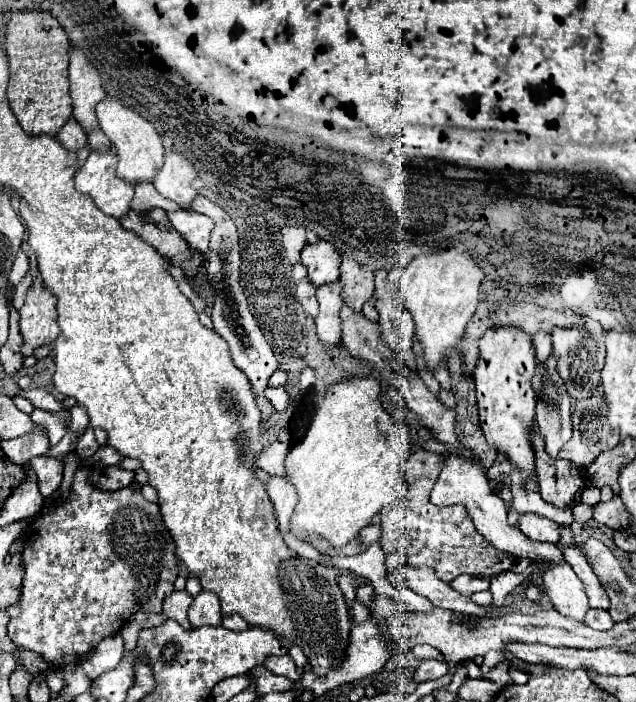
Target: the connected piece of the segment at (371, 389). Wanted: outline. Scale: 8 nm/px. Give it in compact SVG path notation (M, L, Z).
M372 376L342 378L326 390L306 436L292 446L286 458L286 478L296 486L300 496L300 502L290 518L290 530L296 538L320 534L334 548L340 548L348 544L366 524L370 524L374 514L398 500L398 484L404 478L402 464L408 460L412 446L410 430L408 424L400 424L398 418L382 406L380 394L380 382Z

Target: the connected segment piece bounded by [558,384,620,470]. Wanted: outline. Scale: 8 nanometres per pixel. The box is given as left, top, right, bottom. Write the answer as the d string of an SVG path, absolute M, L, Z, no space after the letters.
M598 384L590 394L588 398L582 398L582 400L576 400L574 402L574 414L572 414L572 438L570 442L558 452L558 458L564 458L564 460L570 460L574 462L576 466L580 466L582 470L586 470L594 458L608 450L608 448L614 448L620 438L616 432L610 430L608 426L608 420L606 420L606 398L604 398L604 388L602 384Z

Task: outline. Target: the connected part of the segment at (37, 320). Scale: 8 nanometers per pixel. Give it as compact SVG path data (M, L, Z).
M32 286L28 288L24 306L20 308L20 334L24 340L20 352L24 356L32 356L36 348L60 336L56 296L46 286L42 286L40 292Z

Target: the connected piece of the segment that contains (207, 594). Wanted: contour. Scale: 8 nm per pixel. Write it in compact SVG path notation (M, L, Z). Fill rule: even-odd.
M202 590L190 610L188 610L188 618L190 618L190 624L192 628L200 628L204 624L210 624L210 626L220 626L220 620L222 620L222 612L220 612L220 600L214 592L210 590Z

